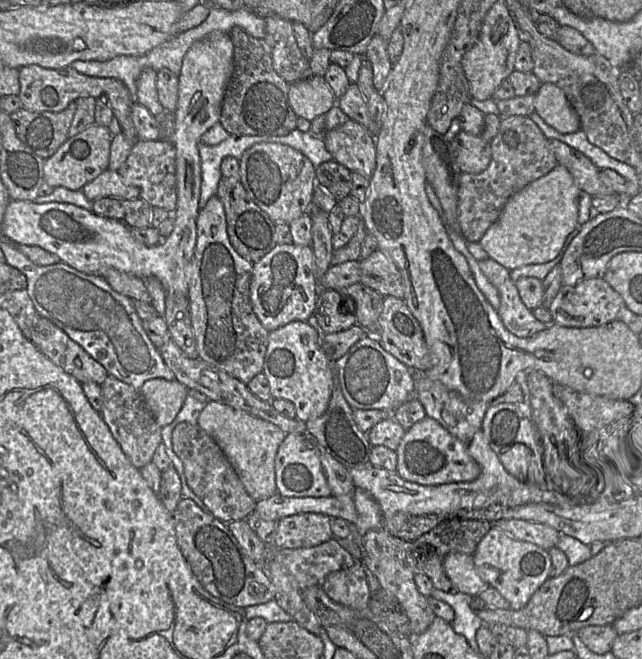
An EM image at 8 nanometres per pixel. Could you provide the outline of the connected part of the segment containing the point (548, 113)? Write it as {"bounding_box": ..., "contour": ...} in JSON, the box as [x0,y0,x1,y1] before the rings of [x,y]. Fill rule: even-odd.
{"bounding_box":[534,83,581,134],"contour":[[[542,83],[534,94],[534,110],[551,127],[563,134],[581,129],[580,119],[564,91],[553,83]]]}

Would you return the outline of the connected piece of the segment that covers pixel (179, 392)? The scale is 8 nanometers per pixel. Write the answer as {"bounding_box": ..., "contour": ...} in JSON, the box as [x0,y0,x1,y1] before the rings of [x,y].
{"bounding_box":[139,378,189,428],"contour":[[[162,378],[147,380],[139,392],[162,428],[175,419],[189,395],[188,388],[176,379],[167,381]]]}

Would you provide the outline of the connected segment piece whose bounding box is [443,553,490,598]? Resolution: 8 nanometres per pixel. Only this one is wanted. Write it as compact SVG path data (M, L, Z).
M448 554L444 559L443 569L458 592L473 598L478 597L486 588L490 587L477 574L473 557L470 555Z

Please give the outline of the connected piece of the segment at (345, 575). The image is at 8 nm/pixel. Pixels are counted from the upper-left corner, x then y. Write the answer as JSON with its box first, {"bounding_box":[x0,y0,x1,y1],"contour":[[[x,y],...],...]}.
{"bounding_box":[321,562,370,610],"contour":[[[360,562],[345,570],[330,573],[321,587],[335,603],[354,610],[368,609],[370,589]]]}

